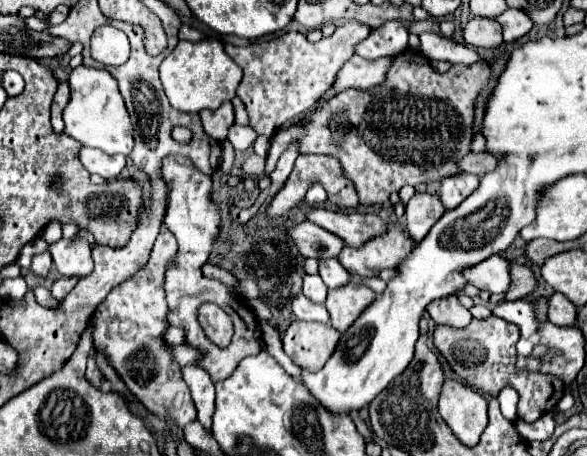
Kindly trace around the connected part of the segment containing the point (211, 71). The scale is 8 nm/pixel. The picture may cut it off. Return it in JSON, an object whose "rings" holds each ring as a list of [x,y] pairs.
{"rings":[[[207,38],[201,42],[179,42],[175,50],[163,60],[159,68],[159,78],[169,104],[181,112],[201,112],[217,110],[223,102],[235,98],[235,90],[243,78],[241,68],[225,54],[223,44],[217,38]]]}

